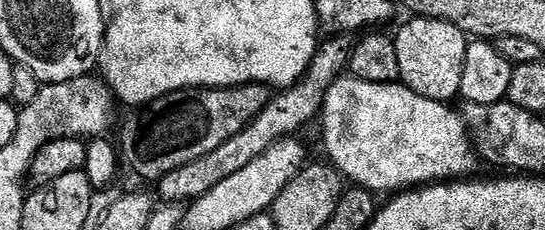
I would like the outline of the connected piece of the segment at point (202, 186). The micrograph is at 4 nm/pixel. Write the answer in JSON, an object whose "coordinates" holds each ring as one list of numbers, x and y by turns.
{"coordinates":[[328,36,316,49,306,75,294,85,286,86,282,91,276,92,269,104,254,117,250,125,237,131,233,139,225,139,225,143,221,143,217,151,209,151,209,155,185,167,177,167,177,171,169,171,165,176,158,178,159,193,164,197,162,200,167,203,195,202,201,195,213,191,217,183,243,170,248,163,253,163,257,155,265,155,269,147,284,141,286,137,295,137,298,129,305,128,314,117,316,120,322,114,329,87,333,87,333,83,348,72,352,48,353,41,350,36]]}

